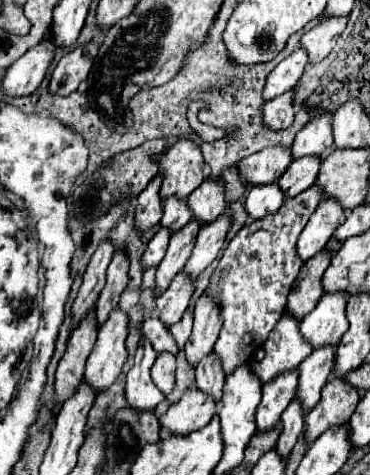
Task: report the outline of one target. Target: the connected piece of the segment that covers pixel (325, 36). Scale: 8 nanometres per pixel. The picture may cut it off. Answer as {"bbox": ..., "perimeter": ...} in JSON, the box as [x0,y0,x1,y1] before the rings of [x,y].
{"bbox":[302,17,348,63],"perimeter":[[[326,17],[310,31],[304,33],[302,45],[310,55],[310,63],[318,63],[328,57],[328,53],[336,45],[338,35],[344,31],[346,23],[348,23],[348,17]]]}

